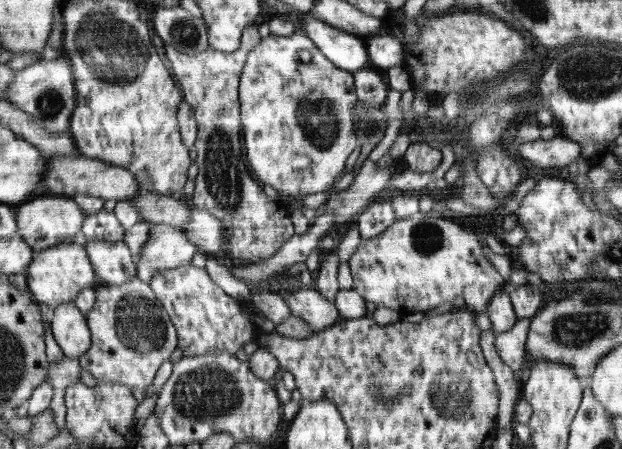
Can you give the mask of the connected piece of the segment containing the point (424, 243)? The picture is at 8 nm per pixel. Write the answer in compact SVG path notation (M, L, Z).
M418 212L396 221L372 239L362 239L348 260L353 277L352 290L357 291L372 308L389 307L400 313L413 314L464 297L464 307L475 314L487 309L492 295L501 289L506 280L484 254L484 244L477 234L456 225L448 217L436 212Z

